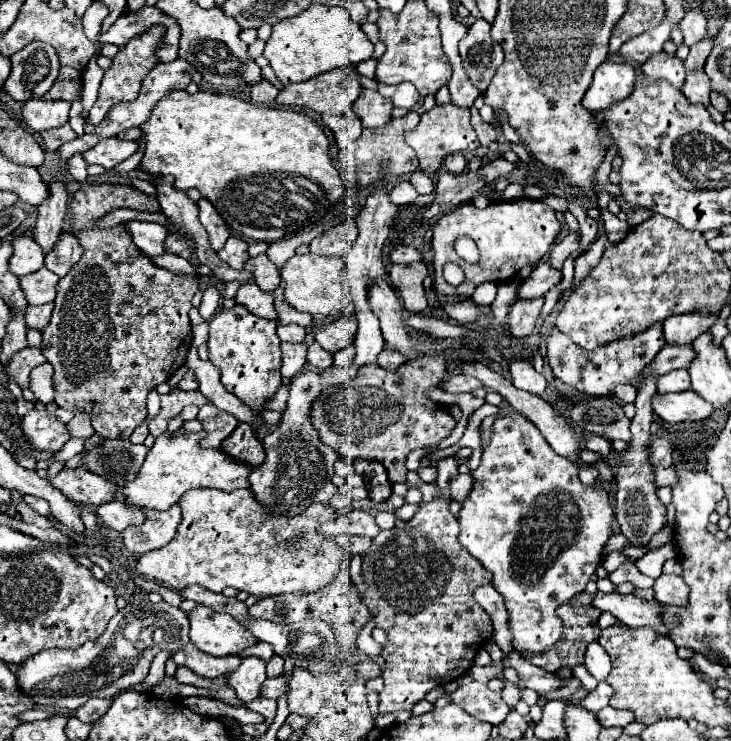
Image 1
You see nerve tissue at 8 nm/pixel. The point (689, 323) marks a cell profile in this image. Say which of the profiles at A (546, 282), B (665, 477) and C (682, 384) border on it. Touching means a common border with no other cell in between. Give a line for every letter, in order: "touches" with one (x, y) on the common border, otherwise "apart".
A: apart
B: apart
C: apart

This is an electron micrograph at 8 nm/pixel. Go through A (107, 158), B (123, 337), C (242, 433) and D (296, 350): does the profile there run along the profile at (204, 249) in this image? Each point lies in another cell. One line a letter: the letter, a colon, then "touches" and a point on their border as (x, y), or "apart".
A: apart
B: touches (158, 203)
C: apart
D: apart

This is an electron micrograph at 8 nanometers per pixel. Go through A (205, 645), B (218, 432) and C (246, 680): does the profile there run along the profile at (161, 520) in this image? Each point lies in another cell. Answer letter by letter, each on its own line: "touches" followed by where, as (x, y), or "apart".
A: apart
B: apart
C: apart

